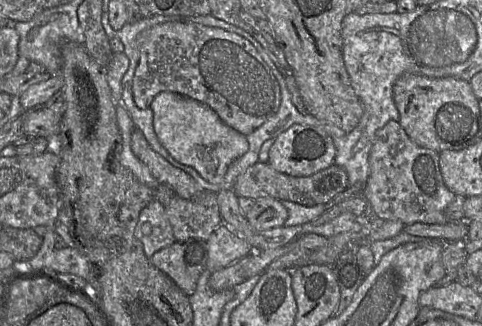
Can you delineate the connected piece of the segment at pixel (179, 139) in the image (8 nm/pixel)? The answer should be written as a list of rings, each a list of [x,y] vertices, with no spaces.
[[[162,91],[152,101],[153,127],[160,143],[178,162],[193,167],[205,180],[223,185],[230,164],[249,149],[246,135],[224,123],[207,104]]]

